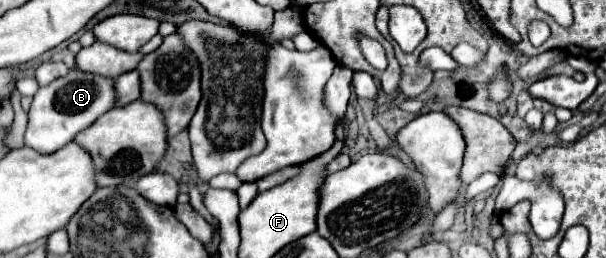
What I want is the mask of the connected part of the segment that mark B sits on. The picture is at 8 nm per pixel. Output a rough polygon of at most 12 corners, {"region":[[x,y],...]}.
{"region":[[113,77],[39,87],[25,145],[59,151],[117,105]]}

